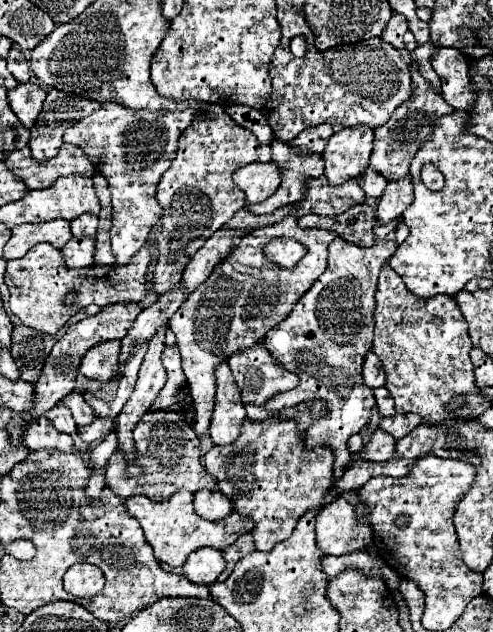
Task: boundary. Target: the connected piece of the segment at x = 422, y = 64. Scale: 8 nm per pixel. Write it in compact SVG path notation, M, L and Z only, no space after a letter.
M434 43L420 45L418 49L414 49L414 51L410 53L410 61L416 63L420 75L422 75L426 81L430 81L430 83L434 85L434 89L440 89L440 77L434 73L434 69L432 69L432 65L430 65L430 55L434 53L434 49L436 49Z

